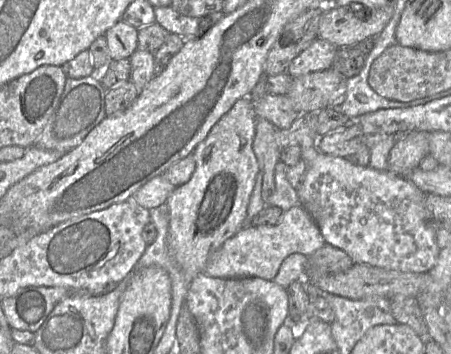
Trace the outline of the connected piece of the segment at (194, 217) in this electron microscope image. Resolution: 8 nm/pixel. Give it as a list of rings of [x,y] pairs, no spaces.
[[[249,97],[238,99],[193,150],[191,155],[195,160],[195,170],[190,180],[177,186],[165,202],[169,208],[168,243],[171,254],[189,283],[203,273],[210,255],[245,226],[248,203],[260,172],[253,151],[255,119],[252,100]]]

